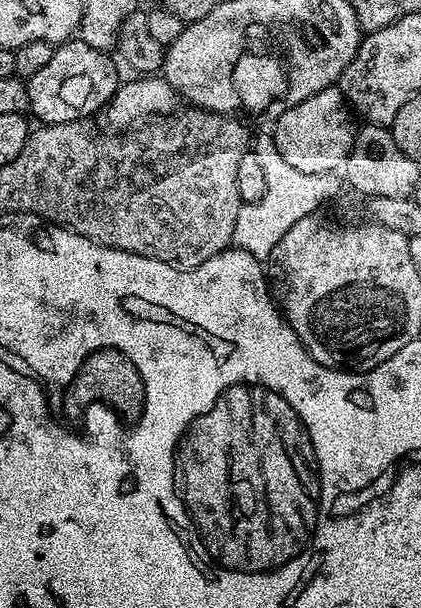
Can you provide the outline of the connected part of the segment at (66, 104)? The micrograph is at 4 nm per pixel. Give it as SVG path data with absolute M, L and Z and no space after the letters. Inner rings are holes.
M74 37L54 46L51 62L27 80L29 85L29 111L32 118L34 120L37 118L36 122L44 125L46 123L76 123L88 120L88 115L93 115L96 111L98 114L105 104L112 99L119 86L119 78L117 79L118 64L115 62L114 56L110 55L105 51L95 49L81 37Z

